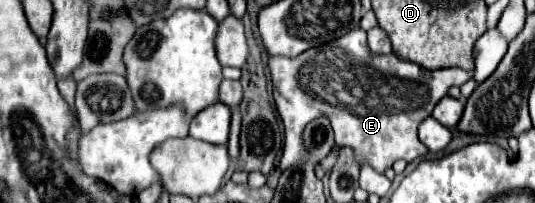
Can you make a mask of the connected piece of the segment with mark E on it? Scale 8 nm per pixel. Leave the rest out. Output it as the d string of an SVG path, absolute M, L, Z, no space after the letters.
M354 29L344 37L320 47L312 47L298 57L270 57L270 73L274 85L274 101L284 123L284 155L280 169L298 168L307 156L302 139L304 127L314 117L330 117L336 143L354 149L358 165L370 165L376 173L384 173L396 159L414 161L428 153L418 139L418 125L436 103L448 95L452 85L474 79L474 71L438 69L426 71L416 63L398 59L396 55L376 55L366 45L366 31Z

